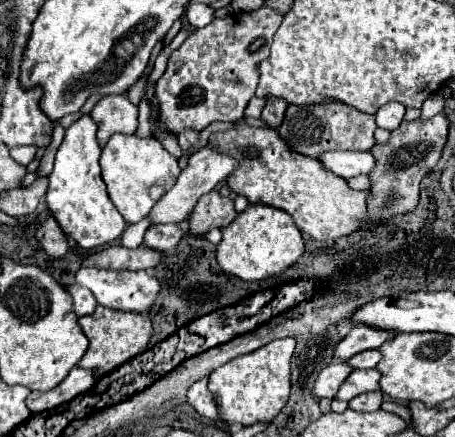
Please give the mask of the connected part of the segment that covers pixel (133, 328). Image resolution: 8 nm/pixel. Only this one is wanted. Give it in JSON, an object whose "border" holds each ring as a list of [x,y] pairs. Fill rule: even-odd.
{"border":[[[102,304],[96,306],[96,310],[88,316],[78,318],[78,324],[82,326],[84,334],[90,340],[90,348],[84,354],[82,362],[78,366],[82,368],[98,368],[100,374],[112,372],[118,366],[126,364],[130,358],[142,354],[148,346],[148,340],[152,336],[152,322],[148,314],[138,312],[122,312],[122,310],[110,310]]]}

